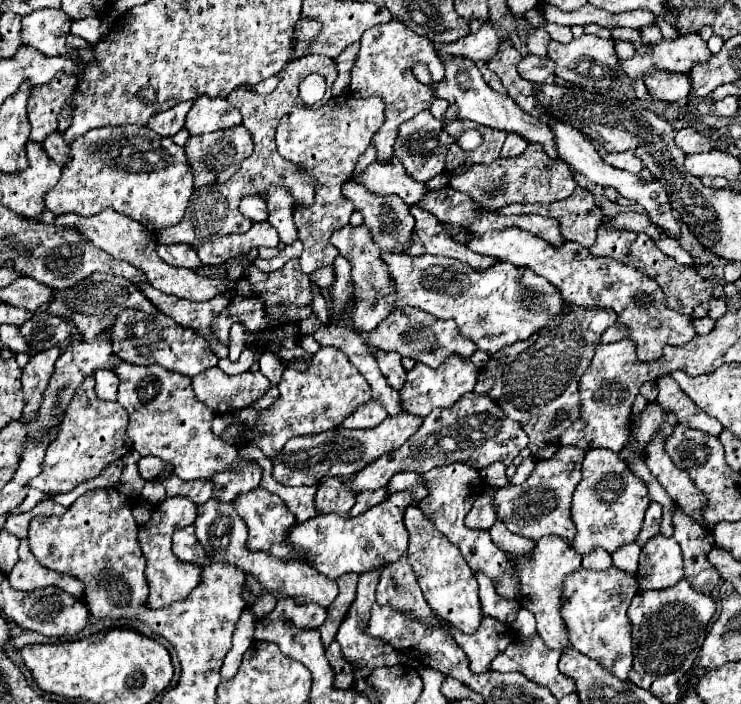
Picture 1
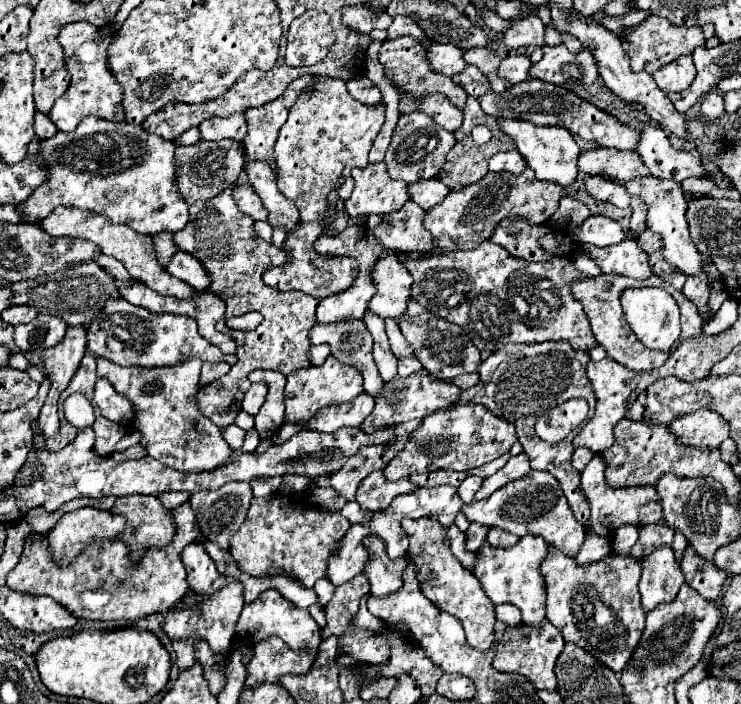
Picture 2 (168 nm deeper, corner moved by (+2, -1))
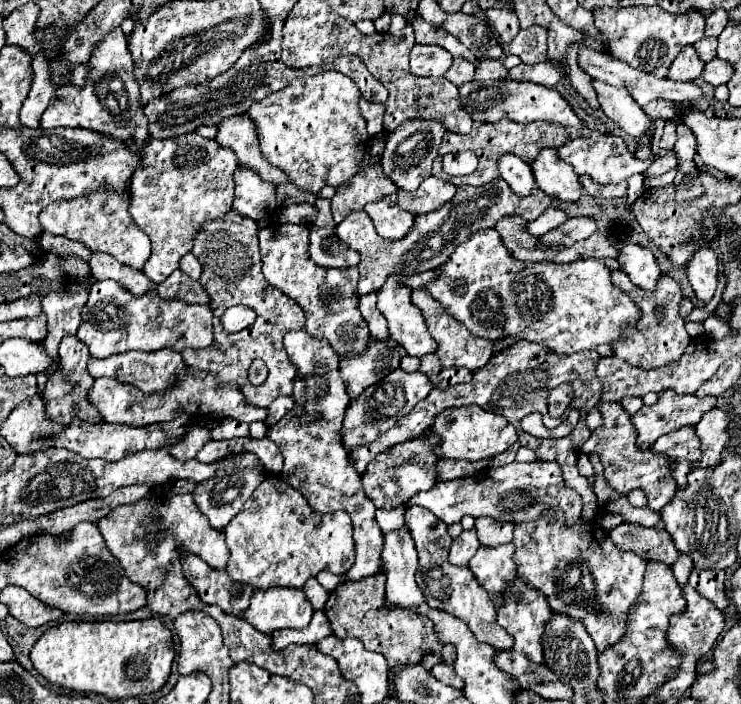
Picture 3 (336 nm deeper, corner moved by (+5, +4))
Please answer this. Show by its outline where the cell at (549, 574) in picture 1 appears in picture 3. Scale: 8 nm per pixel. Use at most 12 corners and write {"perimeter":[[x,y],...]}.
{"perimeter":[[514,544],[480,548],[468,568],[488,594],[516,578]]}

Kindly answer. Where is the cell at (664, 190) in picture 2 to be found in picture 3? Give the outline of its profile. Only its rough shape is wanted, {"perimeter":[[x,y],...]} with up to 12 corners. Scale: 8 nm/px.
{"perimeter":[[698,246],[688,262],[688,280],[700,302],[716,292],[718,256]]}

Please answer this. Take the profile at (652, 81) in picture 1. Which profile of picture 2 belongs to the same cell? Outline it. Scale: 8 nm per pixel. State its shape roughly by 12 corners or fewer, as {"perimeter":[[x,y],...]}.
{"perimeter":[[691,57],[651,75],[663,93],[681,93],[695,79]]}

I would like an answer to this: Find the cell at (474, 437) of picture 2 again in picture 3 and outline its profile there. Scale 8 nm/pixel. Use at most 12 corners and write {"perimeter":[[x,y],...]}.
{"perimeter":[[476,406],[448,408],[432,426],[440,458],[506,452],[516,430]]}

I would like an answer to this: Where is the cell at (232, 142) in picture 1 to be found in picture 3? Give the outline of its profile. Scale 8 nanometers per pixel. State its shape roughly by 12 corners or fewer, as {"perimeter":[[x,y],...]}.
{"perimeter":[[196,132],[144,146],[130,214],[160,284],[232,208],[230,148]]}

